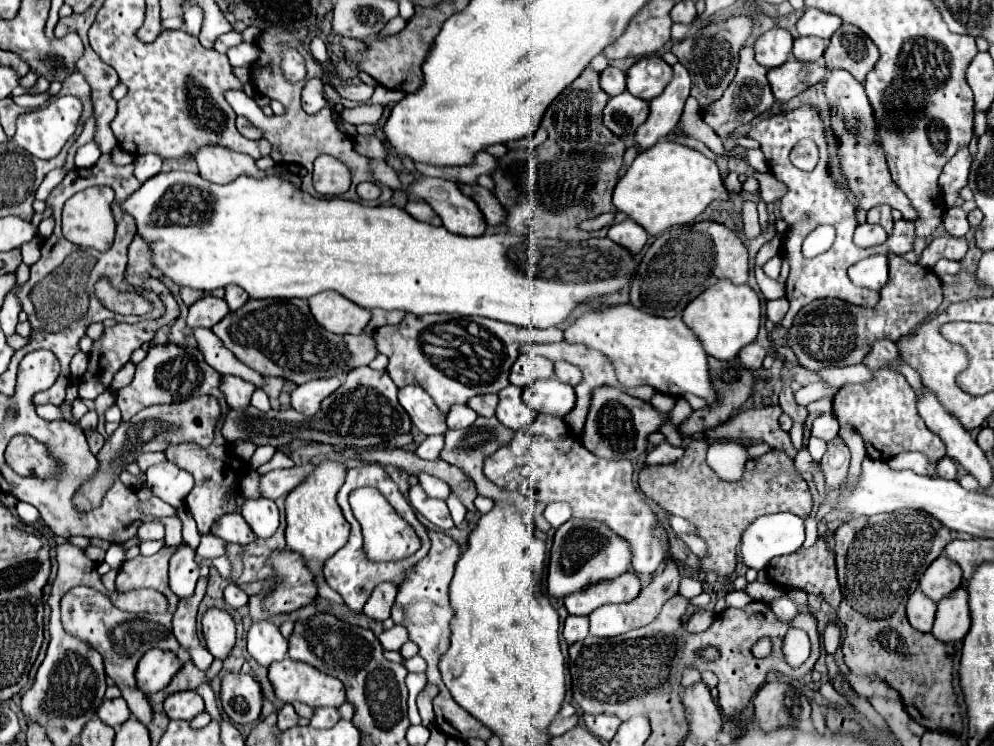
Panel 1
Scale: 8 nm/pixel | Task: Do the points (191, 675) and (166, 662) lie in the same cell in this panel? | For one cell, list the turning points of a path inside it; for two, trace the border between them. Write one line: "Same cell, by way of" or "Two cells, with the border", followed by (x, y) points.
Two cells, with the border (164, 690), (171, 683), (173, 676), (175, 676), (175, 674), (183, 667), (183, 664)

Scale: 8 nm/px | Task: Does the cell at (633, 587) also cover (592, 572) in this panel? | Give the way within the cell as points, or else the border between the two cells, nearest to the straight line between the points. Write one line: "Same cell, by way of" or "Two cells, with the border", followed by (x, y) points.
Two cells, with the border (562, 601), (565, 596), (573, 592), (581, 591), (588, 588), (591, 584), (601, 583), (603, 580), (612, 580), (631, 570)

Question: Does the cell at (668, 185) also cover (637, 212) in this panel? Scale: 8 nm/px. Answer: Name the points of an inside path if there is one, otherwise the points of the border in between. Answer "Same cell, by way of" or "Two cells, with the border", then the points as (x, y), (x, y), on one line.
Same cell, by way of (643, 211)

